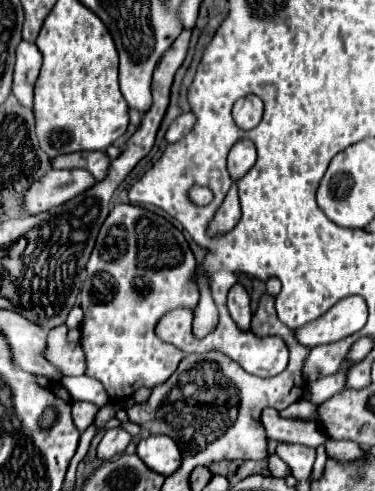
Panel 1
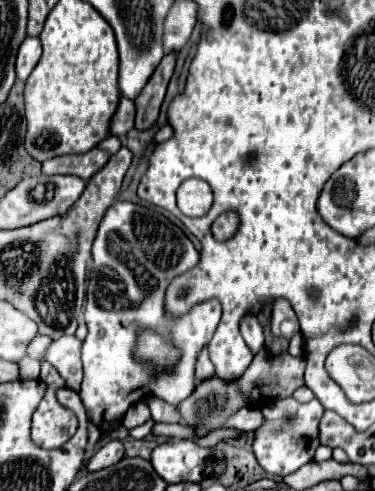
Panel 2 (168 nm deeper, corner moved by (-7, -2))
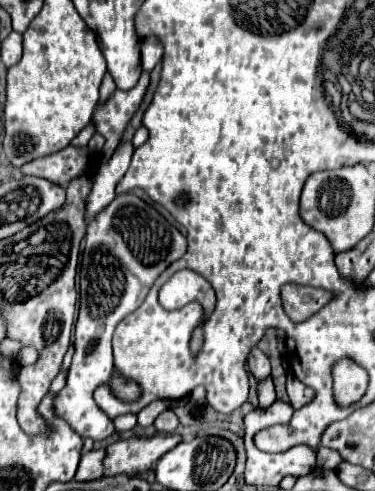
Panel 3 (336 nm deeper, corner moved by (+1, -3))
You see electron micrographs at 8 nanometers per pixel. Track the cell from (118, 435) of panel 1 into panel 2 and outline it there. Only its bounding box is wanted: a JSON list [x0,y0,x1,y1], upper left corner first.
[88,438,124,470]

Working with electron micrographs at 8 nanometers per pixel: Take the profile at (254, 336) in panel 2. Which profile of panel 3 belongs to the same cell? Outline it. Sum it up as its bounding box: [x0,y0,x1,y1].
[248,347,270,381]

